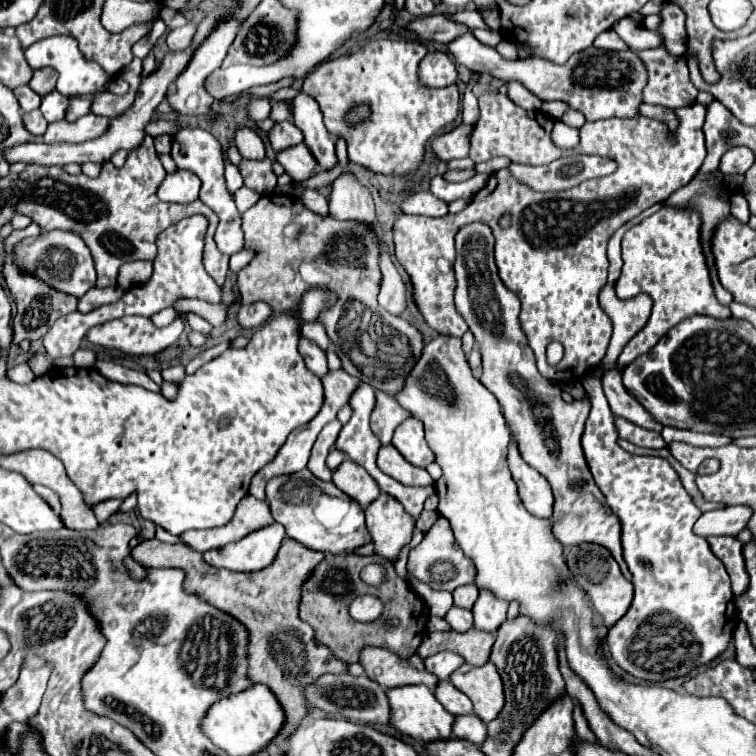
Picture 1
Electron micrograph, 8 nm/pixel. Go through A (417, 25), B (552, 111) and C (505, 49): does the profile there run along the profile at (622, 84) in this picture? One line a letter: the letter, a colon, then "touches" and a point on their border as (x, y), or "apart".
A: touches (457, 37)
B: touches (559, 99)
C: touches (504, 57)

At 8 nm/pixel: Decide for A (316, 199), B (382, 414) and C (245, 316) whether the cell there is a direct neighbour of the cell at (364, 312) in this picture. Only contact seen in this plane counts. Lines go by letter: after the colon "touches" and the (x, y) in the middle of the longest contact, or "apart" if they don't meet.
A: touches (311, 209)
B: touches (384, 391)
C: touches (259, 301)

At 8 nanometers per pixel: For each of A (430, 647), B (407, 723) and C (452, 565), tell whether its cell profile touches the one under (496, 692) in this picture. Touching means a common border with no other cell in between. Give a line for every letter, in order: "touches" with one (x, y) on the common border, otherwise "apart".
A: touches (475, 665)
B: apart
C: apart

